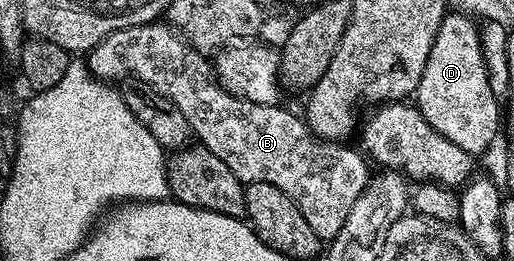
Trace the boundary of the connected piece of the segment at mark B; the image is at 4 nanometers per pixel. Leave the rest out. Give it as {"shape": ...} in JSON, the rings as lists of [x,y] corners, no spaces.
{"shape":[[[157,20],[122,28],[106,36],[94,49],[87,51],[86,65],[88,72],[101,82],[116,84],[131,75],[162,92],[166,100],[174,100],[174,104],[178,104],[178,112],[186,116],[199,145],[210,148],[210,152],[214,152],[214,156],[218,156],[218,160],[222,160],[222,164],[226,164],[226,168],[230,168],[230,172],[234,172],[234,176],[238,176],[241,182],[274,184],[274,188],[286,192],[286,196],[290,196],[290,200],[298,204],[298,212],[302,212],[306,224],[314,228],[320,239],[331,240],[338,236],[342,224],[346,224],[346,216],[354,206],[354,200],[362,196],[368,183],[370,169],[368,170],[369,163],[365,155],[359,149],[351,150],[348,144],[327,142],[324,138],[319,138],[301,115],[299,118],[298,115],[283,110],[283,105],[263,106],[234,96],[220,85],[214,77],[213,63],[204,58],[207,57],[181,37],[171,25]]]}

